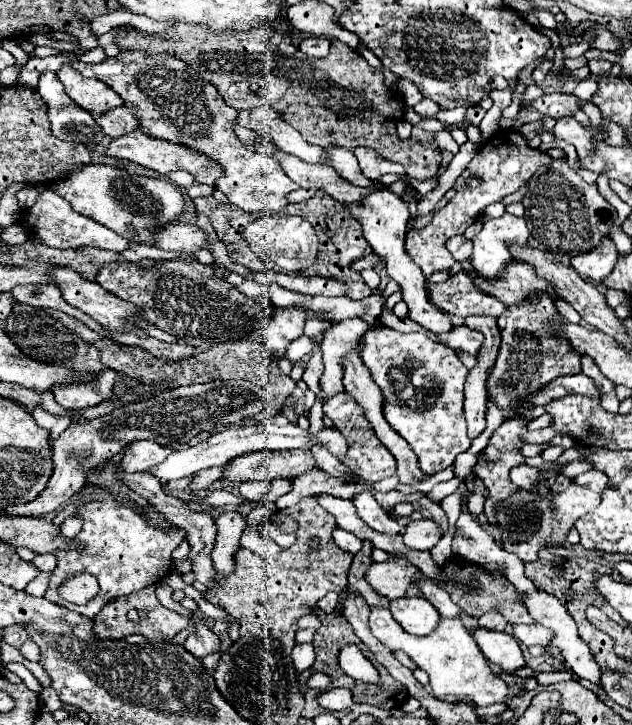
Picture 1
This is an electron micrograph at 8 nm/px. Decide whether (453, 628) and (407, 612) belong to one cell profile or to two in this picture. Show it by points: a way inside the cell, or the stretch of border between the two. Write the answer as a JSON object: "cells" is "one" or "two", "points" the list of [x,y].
{"cells":"two","points":[[388,608],[392,618],[398,622],[399,627],[402,627],[403,631],[414,636],[427,636],[430,632],[433,632],[437,628],[441,617]]}

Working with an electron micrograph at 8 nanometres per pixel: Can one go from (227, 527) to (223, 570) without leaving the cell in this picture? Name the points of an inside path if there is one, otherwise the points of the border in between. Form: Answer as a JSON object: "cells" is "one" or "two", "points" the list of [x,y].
{"cells":"one","points":[[227,549]]}

